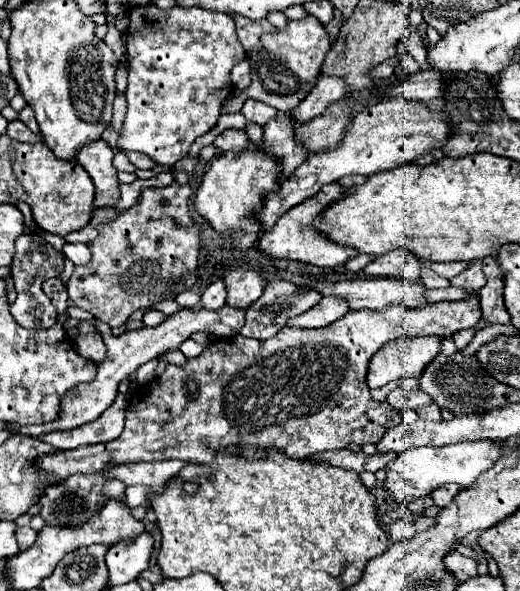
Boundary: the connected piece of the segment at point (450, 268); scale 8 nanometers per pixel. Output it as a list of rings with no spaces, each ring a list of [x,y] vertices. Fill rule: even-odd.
[[[435,262],[435,264],[431,264],[431,270],[435,270],[439,276],[451,280],[457,274],[461,274],[467,266],[469,266],[467,262]]]

